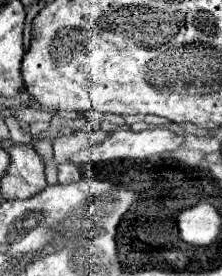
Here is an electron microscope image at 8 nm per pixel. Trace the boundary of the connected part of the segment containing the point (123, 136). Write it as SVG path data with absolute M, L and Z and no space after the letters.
M115 129L103 141L91 143L93 161L115 161L115 159L147 159L165 151L175 151L181 147L183 137L173 135L167 129L145 129L145 131L125 131Z

